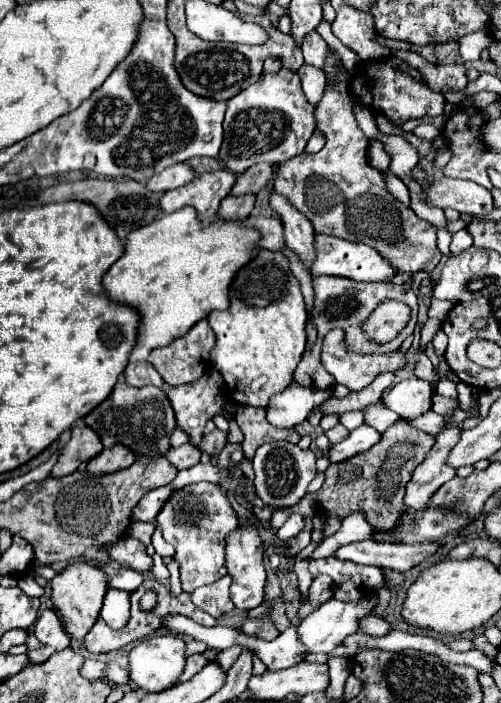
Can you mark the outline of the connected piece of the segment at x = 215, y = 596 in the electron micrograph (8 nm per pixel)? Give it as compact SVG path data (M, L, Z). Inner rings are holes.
M221 577L217 583L213 585L205 585L205 587L199 587L199 595L197 595L197 601L195 601L195 593L191 595L191 601L195 607L199 607L201 611L213 615L213 617L219 617L223 613L229 613L233 611L233 601L231 601L231 595L229 595L229 585L231 585L231 577Z

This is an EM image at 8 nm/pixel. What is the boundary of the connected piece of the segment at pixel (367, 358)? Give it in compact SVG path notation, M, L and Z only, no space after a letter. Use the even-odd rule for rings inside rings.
M337 329L337 331L329 331L329 335L323 339L321 363L335 377L337 385L344 385L352 392L357 392L367 387L379 373L387 373L387 371L397 373L399 369L403 369L405 355L399 353L399 351L393 351L393 353L355 353L355 351L347 351L345 333L341 329Z

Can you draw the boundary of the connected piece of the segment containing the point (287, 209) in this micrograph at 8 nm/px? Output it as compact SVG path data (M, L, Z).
M271 191L269 195L271 209L279 215L285 231L285 243L289 249L293 249L309 269L309 255L313 255L313 227L305 215L301 215L283 195Z

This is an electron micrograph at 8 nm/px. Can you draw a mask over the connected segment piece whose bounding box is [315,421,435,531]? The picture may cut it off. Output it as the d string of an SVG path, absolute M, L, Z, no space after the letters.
M397 421L383 433L381 441L373 449L327 467L325 483L315 493L317 511L323 509L321 513L327 513L327 517L335 515L339 519L361 511L375 531L391 531L393 527L397 527L401 515L407 511L407 505L403 503L405 485L409 483L415 467L427 457L433 443L435 439L431 435L415 429L405 421Z

